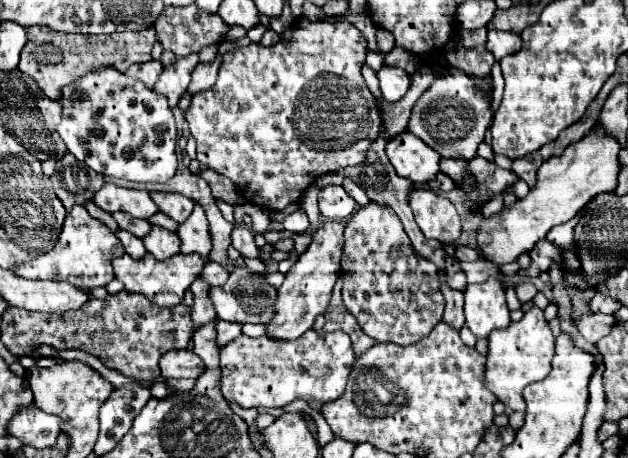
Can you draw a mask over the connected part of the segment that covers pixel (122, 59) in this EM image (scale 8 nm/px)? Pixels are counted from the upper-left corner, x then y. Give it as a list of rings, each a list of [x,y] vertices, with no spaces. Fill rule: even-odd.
[[[32,26],[28,28],[28,42],[20,54],[18,68],[28,74],[38,88],[48,96],[50,100],[60,98],[60,90],[64,84],[80,78],[88,70],[98,70],[104,66],[114,66],[116,70],[124,72],[130,64],[148,62],[152,56],[152,44],[154,44],[154,28],[138,30],[138,32],[116,32],[116,34],[66,34],[48,30],[46,26]]]

